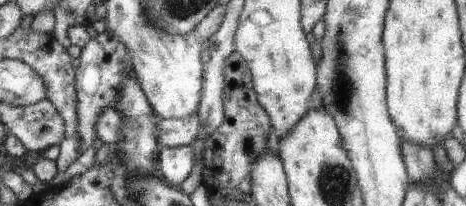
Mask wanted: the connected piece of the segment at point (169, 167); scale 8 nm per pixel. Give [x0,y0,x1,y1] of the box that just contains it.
[159,146,196,187]

